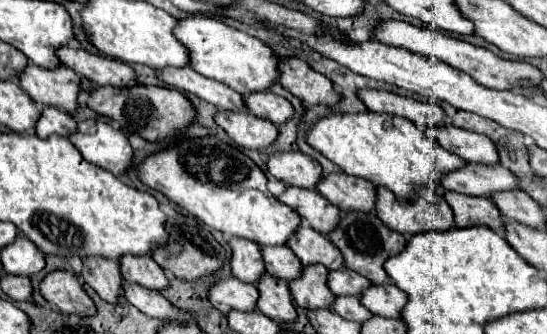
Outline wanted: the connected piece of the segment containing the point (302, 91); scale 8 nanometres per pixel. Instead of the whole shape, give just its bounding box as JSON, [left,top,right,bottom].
[280,58,340,108]

